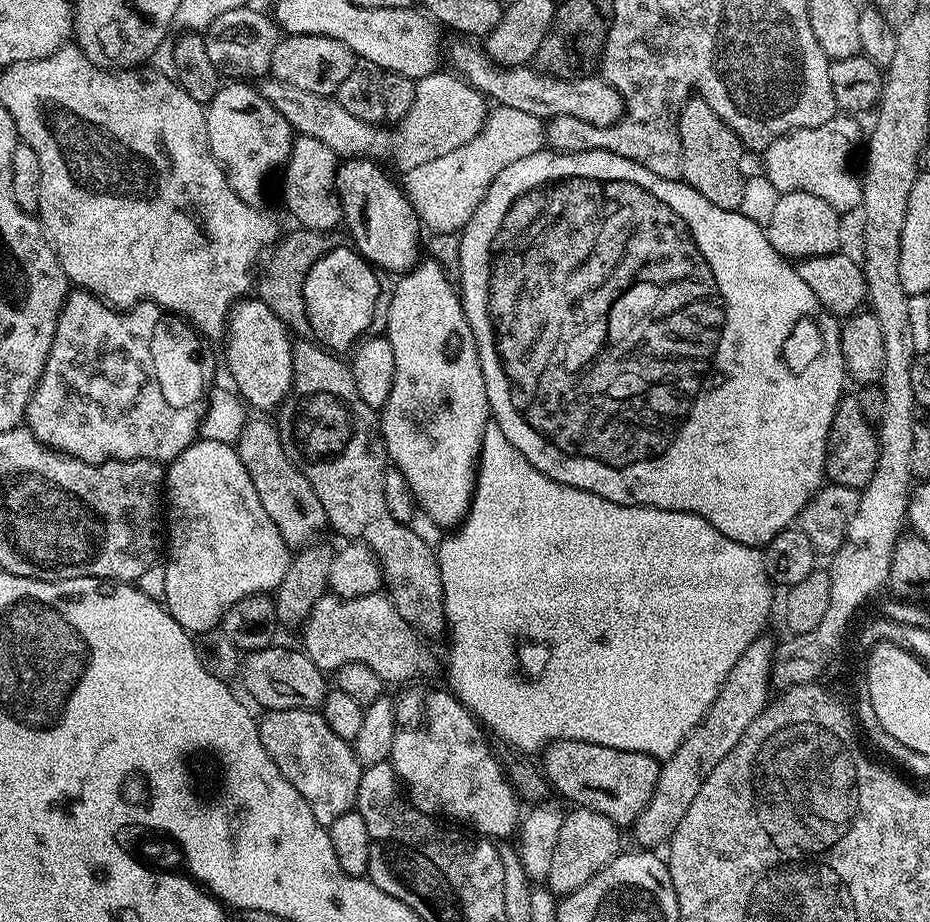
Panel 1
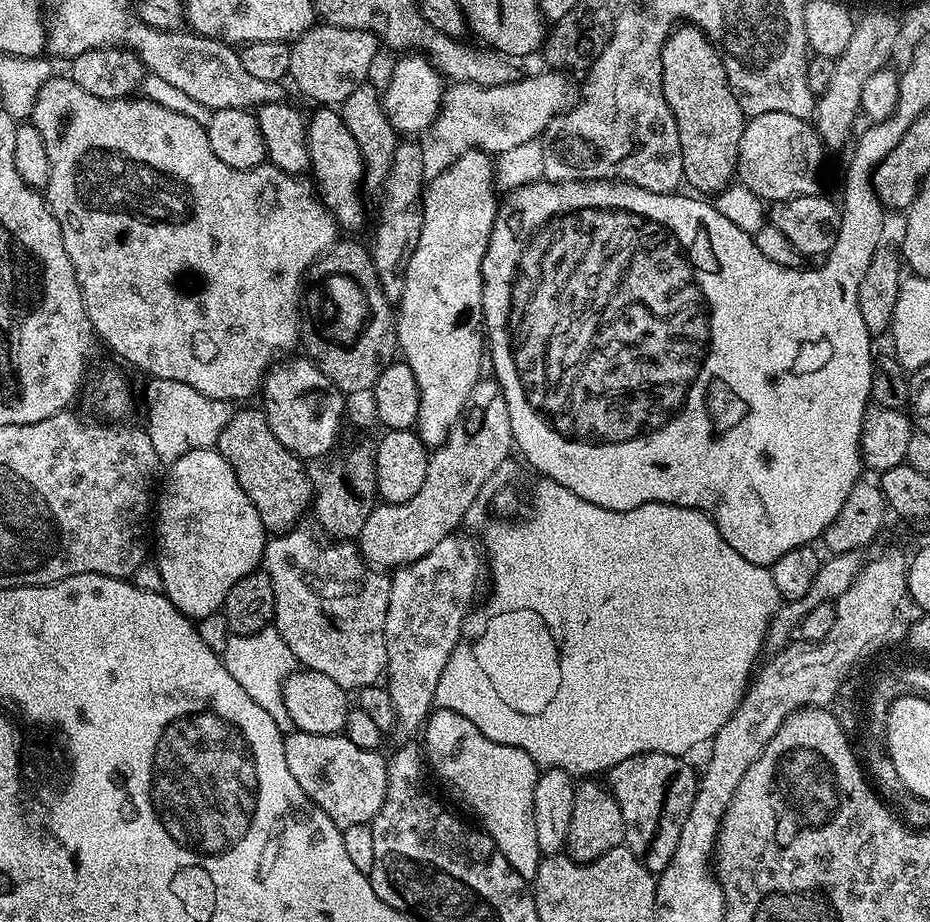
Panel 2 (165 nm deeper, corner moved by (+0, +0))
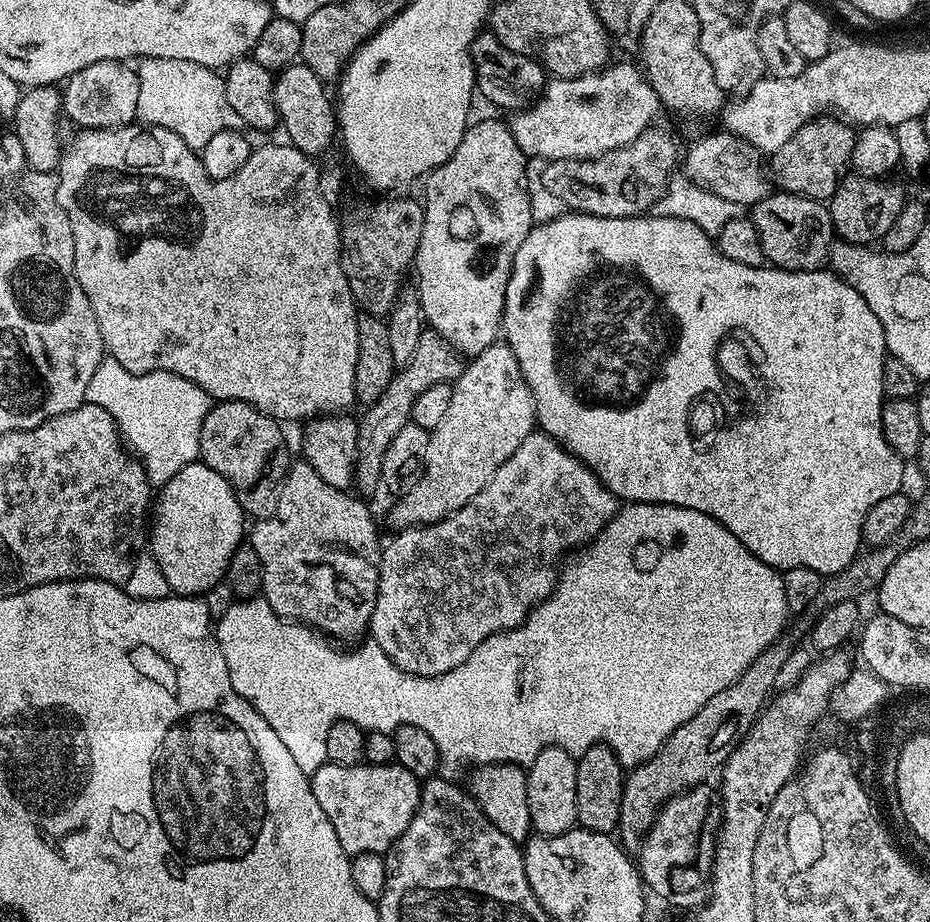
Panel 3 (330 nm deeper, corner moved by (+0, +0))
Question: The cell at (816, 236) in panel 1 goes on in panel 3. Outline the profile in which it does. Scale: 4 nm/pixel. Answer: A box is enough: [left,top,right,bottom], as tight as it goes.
[750,190,834,272]

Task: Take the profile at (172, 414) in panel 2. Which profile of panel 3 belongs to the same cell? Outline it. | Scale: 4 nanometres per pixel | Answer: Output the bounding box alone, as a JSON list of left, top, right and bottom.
[86,358,214,486]

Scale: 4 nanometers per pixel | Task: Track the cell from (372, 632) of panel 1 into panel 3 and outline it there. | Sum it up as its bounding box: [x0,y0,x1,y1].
[250,463,382,641]

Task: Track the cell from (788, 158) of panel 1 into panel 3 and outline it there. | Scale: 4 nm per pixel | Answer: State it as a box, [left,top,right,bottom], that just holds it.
[682,130,770,206]

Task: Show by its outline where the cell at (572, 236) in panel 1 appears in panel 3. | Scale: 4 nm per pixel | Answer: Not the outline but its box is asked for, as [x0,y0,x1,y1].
[502,211,905,578]

